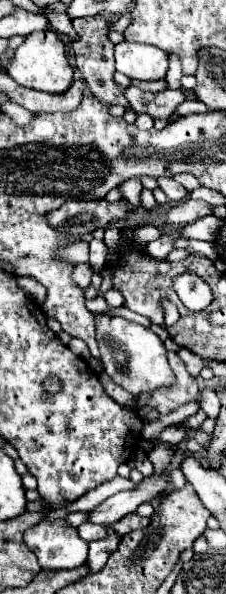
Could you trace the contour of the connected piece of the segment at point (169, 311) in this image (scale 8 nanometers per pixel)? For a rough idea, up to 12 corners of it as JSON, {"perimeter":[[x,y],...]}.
{"perimeter":[[162,300],[165,324],[173,325],[179,319],[177,307]]}

